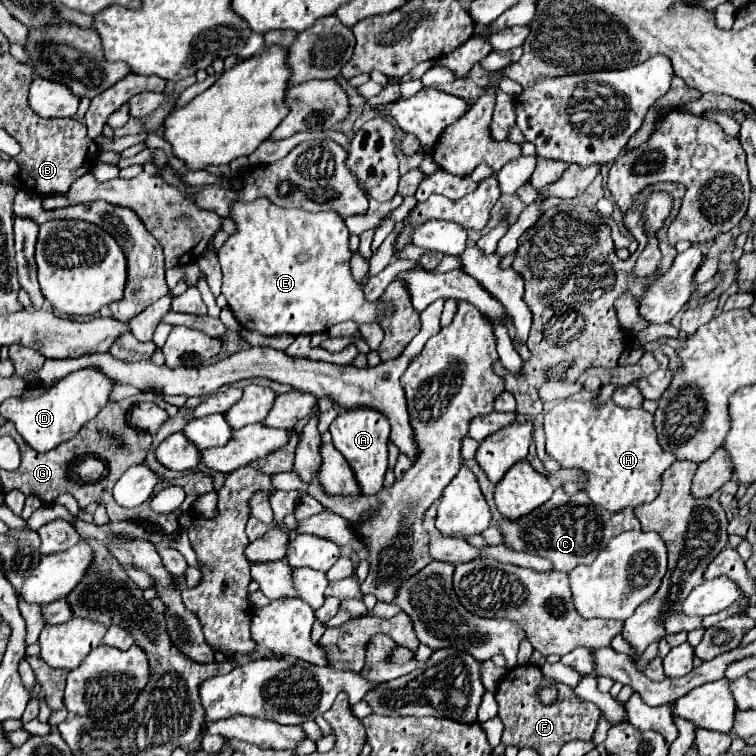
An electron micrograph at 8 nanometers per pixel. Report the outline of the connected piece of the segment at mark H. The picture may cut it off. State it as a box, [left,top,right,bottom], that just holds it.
[545,399,677,511]

